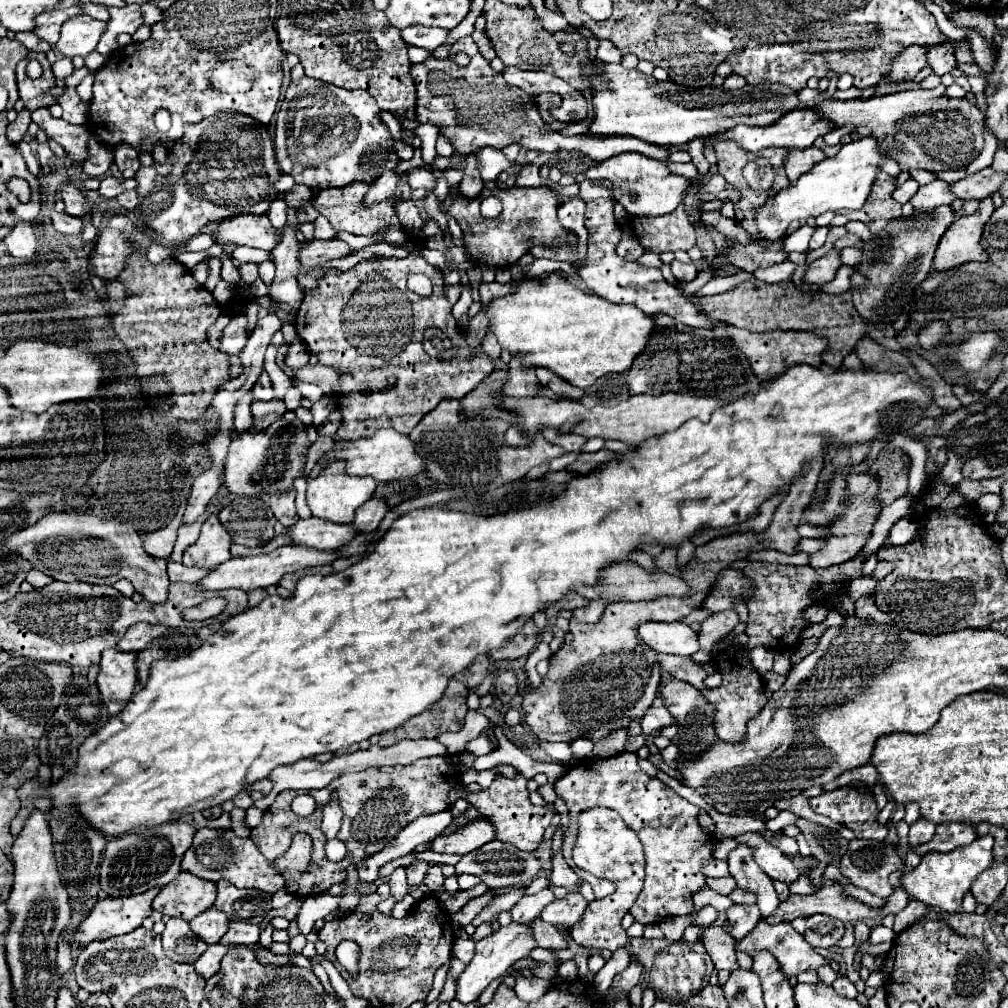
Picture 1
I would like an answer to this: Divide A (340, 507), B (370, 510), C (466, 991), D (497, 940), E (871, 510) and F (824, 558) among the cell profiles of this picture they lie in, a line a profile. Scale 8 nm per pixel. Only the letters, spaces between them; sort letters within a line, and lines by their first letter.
A
B
C D
E F

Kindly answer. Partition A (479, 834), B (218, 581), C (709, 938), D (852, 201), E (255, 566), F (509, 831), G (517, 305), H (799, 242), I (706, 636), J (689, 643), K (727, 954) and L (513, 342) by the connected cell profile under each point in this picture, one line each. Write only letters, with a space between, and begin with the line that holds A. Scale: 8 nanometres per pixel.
A
B E
C K
D
F
G L
H
I
J

